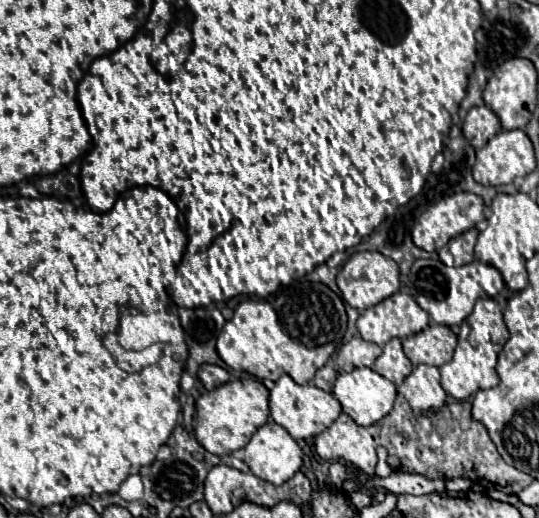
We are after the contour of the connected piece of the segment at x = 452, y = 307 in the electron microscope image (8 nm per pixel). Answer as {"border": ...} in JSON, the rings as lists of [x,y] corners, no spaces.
{"border":[[[416,259],[408,273],[408,287],[416,303],[430,315],[431,323],[460,325],[466,315],[470,315],[474,301],[484,296],[495,297],[505,286],[500,272],[488,264],[473,261],[470,264],[457,267],[446,267],[438,259]]]}

